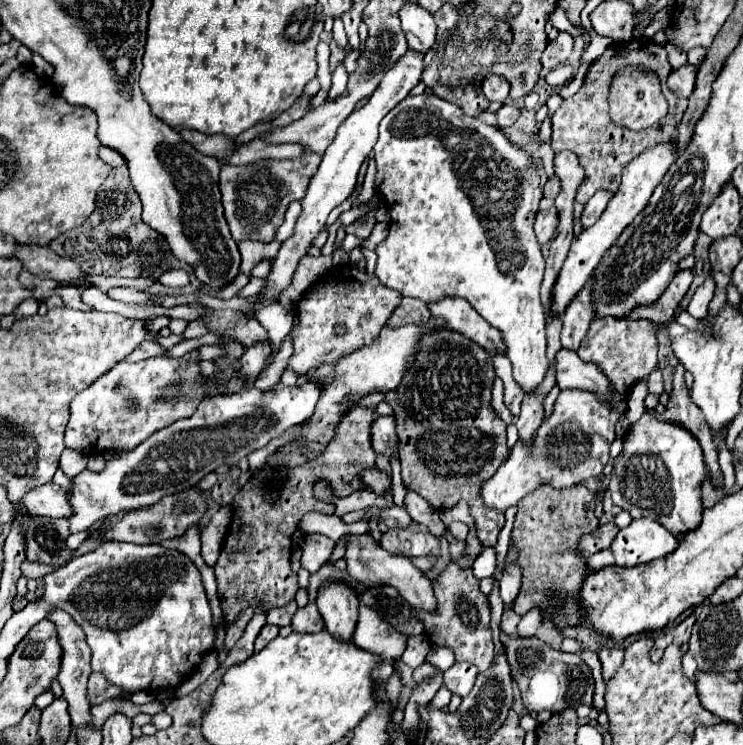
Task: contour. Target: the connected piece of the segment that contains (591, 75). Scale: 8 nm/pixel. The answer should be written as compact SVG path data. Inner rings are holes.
M637 37L627 43L623 41L623 43L609 45L607 51L591 63L591 67L585 75L583 87L573 97L565 99L563 105L555 111L555 115L551 119L553 121L553 137L551 137L553 151L569 149L569 151L577 153L577 159L581 163L581 167L585 169L585 183L581 183L581 187L577 191L577 201L583 205L599 189L607 189L607 191L615 193L621 183L623 167L633 157L637 157L641 151L645 151L647 147L661 143L661 141L669 141L675 135L675 127L677 127L677 123L681 123L681 115L685 113L685 107L687 107L687 99L673 95L669 91L669 87L665 85L663 93L665 93L665 99L669 99L669 113L665 115L665 119L661 119L661 123L655 123L653 127L647 127L645 131L629 131L627 127L615 125L609 117L609 97L607 95L609 95L609 85L611 85L615 71L621 69L623 65L653 67L653 71L661 79L661 85L667 83L667 77L671 73L671 65L669 65L665 47L655 43L653 39Z

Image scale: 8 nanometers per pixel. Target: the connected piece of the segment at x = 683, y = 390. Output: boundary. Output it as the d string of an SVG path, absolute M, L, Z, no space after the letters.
M677 365L675 375L673 375L673 393L667 405L667 411L658 415L654 410L650 410L653 416L661 421L669 421L669 423L681 423L681 427L685 427L687 431L691 431L691 435L699 441L701 449L703 449L703 457L705 463L709 467L709 477L715 489L723 489L723 475L717 463L717 445L713 439L713 433L709 429L709 425L705 423L705 417L701 415L701 409L693 403L687 387L685 387L685 379L683 379L685 369L681 365Z

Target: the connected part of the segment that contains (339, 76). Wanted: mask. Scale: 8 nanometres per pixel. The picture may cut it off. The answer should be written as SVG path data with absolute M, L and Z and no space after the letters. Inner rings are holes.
M339 63L335 69L333 69L333 85L331 85L331 89L329 89L329 99L335 99L335 97L339 97L343 91L345 91L345 87L347 87L347 69L345 69L345 65L343 63Z

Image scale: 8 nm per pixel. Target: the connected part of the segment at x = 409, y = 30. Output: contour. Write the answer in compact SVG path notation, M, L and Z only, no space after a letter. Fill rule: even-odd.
M405 5L401 9L401 25L407 35L407 45L411 51L425 55L435 47L437 25L423 7Z

